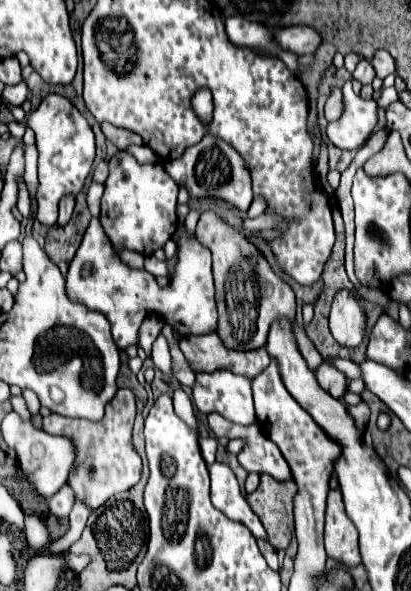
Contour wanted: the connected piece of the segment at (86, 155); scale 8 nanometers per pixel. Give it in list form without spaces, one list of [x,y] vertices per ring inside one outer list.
[[[50,94],[42,104],[28,114],[26,126],[36,134],[38,148],[38,222],[44,226],[54,226],[58,218],[58,202],[64,196],[76,196],[94,164],[94,132],[88,120],[78,112],[78,108],[64,96]]]

